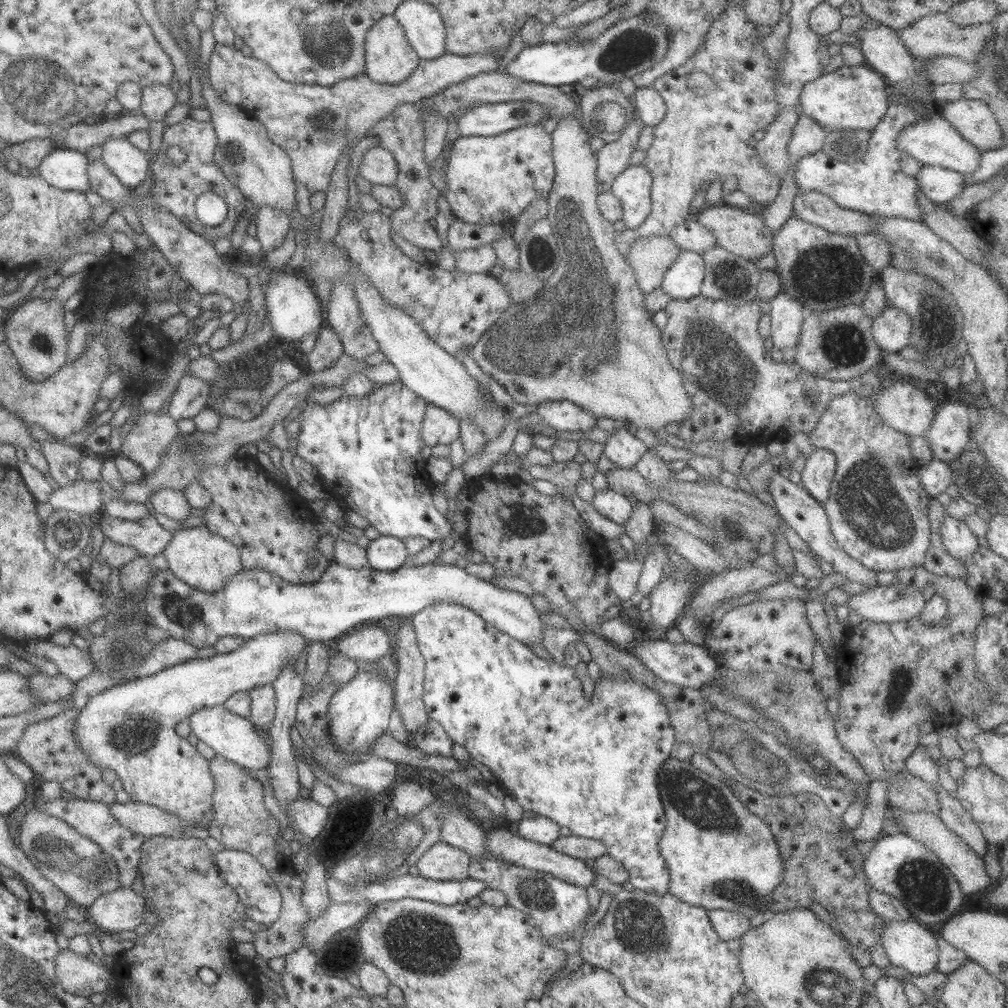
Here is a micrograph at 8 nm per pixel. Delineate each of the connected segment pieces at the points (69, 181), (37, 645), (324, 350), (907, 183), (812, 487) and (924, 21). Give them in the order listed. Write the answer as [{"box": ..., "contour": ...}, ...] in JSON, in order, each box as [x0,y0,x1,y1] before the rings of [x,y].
[{"box":[37,145,89,194],"contour":[[[60,145],[41,160],[37,171],[41,180],[53,188],[84,194],[89,191],[87,164],[83,153]]]},{"box":[24,639,93,682],"contour":[[[48,639],[29,640],[24,651],[47,659],[57,666],[57,673],[75,682],[93,673],[93,661],[89,652],[80,652],[73,645],[55,646]]]},{"box":[304,324,343,372],"contour":[[[324,324],[316,335],[312,350],[304,358],[310,372],[317,372],[335,364],[335,361],[343,354],[342,344],[337,333]]]},{"box":[793,103,926,221],"contour":[[[907,103],[889,104],[881,122],[870,131],[867,153],[855,163],[846,164],[831,159],[821,151],[797,159],[793,181],[798,192],[817,191],[830,198],[837,206],[863,214],[921,221],[915,198],[916,178],[910,178],[900,170],[901,152],[897,148],[897,139],[905,129],[926,114],[913,110],[913,106]]]},{"box":[800,448,835,504],"contour":[[[813,448],[800,472],[801,486],[821,504],[827,500],[835,467],[835,457],[828,450]]]},{"box":[894,12,995,63],"contour":[[[934,12],[915,19],[905,28],[894,29],[894,32],[907,52],[921,60],[937,55],[951,55],[973,63],[978,57],[978,52],[986,45],[986,40],[993,39],[995,30],[993,21],[959,27],[948,19],[946,13]]]}]

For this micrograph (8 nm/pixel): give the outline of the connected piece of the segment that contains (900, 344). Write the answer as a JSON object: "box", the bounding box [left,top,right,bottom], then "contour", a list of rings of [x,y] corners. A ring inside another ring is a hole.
{"box":[872,306,911,353],"contour":[[[886,306],[879,316],[872,319],[872,337],[884,353],[898,352],[910,344],[911,323],[905,312]]]}

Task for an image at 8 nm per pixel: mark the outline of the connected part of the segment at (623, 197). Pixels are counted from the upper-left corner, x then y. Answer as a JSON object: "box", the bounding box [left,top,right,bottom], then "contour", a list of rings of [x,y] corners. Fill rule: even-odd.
{"box":[610,165,651,229],"contour":[[[641,165],[626,167],[611,184],[610,192],[620,202],[625,228],[636,229],[651,208],[651,174]]]}

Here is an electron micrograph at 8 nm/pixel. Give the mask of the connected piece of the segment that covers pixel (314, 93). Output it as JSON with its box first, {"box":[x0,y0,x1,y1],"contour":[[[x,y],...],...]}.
{"box":[208,43,501,194],"contour":[[[215,43],[211,51],[208,68],[208,80],[213,90],[221,98],[223,104],[241,106],[243,110],[249,110],[255,114],[258,122],[262,124],[267,132],[267,137],[271,143],[285,151],[285,155],[291,161],[291,171],[293,180],[301,183],[309,194],[325,192],[331,181],[331,174],[335,164],[341,157],[341,151],[353,143],[363,138],[365,133],[369,133],[371,127],[377,125],[379,121],[385,119],[387,115],[395,111],[401,104],[413,103],[430,97],[446,86],[455,84],[461,79],[475,76],[476,74],[499,70],[498,62],[501,54],[496,50],[485,54],[473,54],[471,56],[459,56],[445,53],[433,60],[419,59],[414,71],[397,84],[381,84],[373,82],[367,75],[361,74],[353,78],[343,79],[339,82],[321,86],[318,84],[297,84],[281,80],[265,63],[253,58],[251,55],[244,56],[241,51],[233,46],[225,46]]]}

